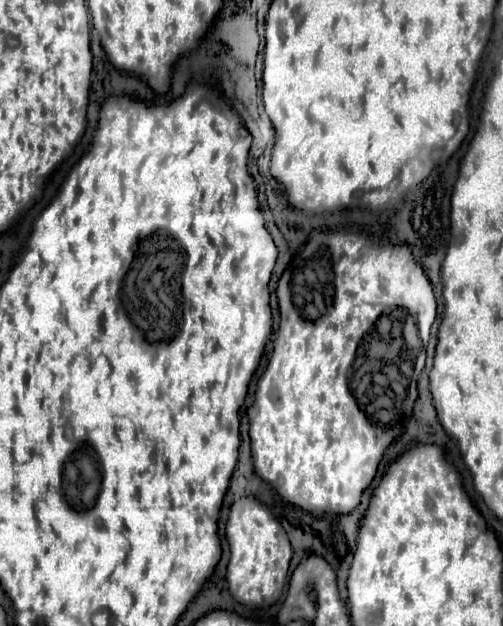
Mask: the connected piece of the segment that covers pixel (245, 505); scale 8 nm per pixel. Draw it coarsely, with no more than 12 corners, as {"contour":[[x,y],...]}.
{"contour":[[255,496],[233,502],[227,582],[249,606],[279,600],[291,560]]}

